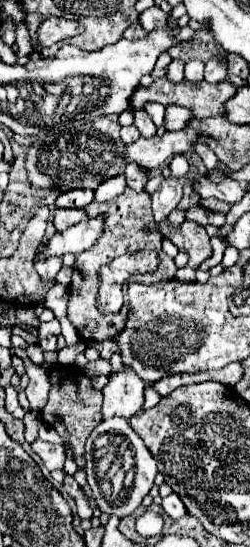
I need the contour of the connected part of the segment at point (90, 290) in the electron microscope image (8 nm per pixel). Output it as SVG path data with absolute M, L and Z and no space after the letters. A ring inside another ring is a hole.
M125 188L125 192L105 204L99 202L91 202L85 212L89 214L89 218L97 216L97 214L105 214L105 232L99 238L99 242L95 242L95 246L91 250L85 250L81 254L77 254L77 264L75 264L72 280L69 286L69 308L67 308L67 318L71 320L71 324L77 328L79 336L85 342L91 340L107 340L113 338L115 334L119 334L119 330L125 326L125 318L127 318L127 310L117 312L113 316L105 316L103 312L97 312L97 286L99 286L99 270L101 266L109 264L113 258L123 256L123 254L131 254L131 252L141 252L141 250L153 250L159 254L159 266L155 272L143 274L143 282L145 284L155 284L155 282L165 282L165 280L173 280L177 266L173 262L173 258L169 258L163 250L161 250L161 242L163 236L161 232L155 228L155 220L153 220L153 212L151 212L151 194L147 190L141 192L131 192L131 188Z

